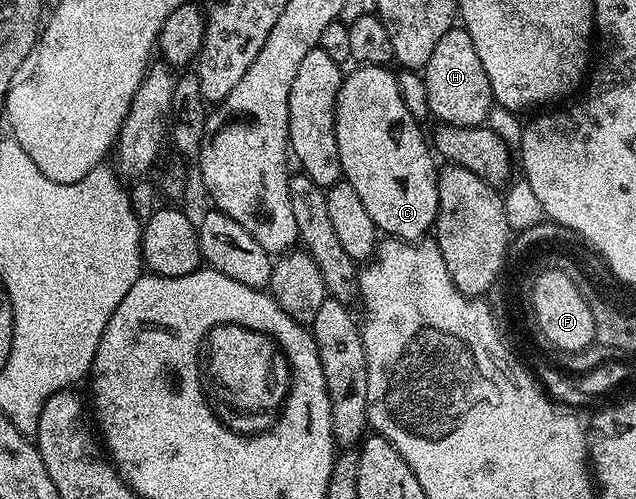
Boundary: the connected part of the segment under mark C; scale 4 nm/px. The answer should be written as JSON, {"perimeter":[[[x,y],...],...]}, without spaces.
{"perimeter":[[[358,65],[341,79],[341,91],[337,93],[335,112],[335,140],[339,148],[341,177],[355,188],[367,216],[376,224],[382,235],[403,242],[420,242],[425,234],[434,229],[439,208],[437,175],[439,166],[433,163],[434,151],[427,141],[427,134],[421,131],[422,123],[407,112],[403,96],[399,96],[397,74],[384,66]]]}

